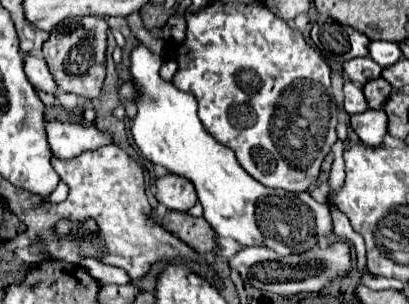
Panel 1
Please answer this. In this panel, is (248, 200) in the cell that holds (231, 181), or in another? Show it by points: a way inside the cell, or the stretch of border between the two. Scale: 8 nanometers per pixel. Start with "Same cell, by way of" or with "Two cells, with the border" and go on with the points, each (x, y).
Same cell, by way of (245, 187)

